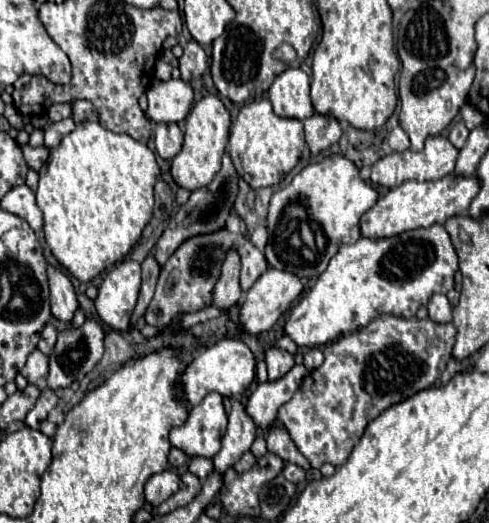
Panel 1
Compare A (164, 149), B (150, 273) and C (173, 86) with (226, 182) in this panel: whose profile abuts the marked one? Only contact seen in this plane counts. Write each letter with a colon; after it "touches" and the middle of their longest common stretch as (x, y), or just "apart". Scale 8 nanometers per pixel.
A: apart
B: touches (156, 259)
C: apart

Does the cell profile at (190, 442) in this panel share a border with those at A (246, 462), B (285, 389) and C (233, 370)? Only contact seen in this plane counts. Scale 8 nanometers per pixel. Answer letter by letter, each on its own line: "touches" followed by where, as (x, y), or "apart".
A: apart
B: apart
C: touches (206, 395)

